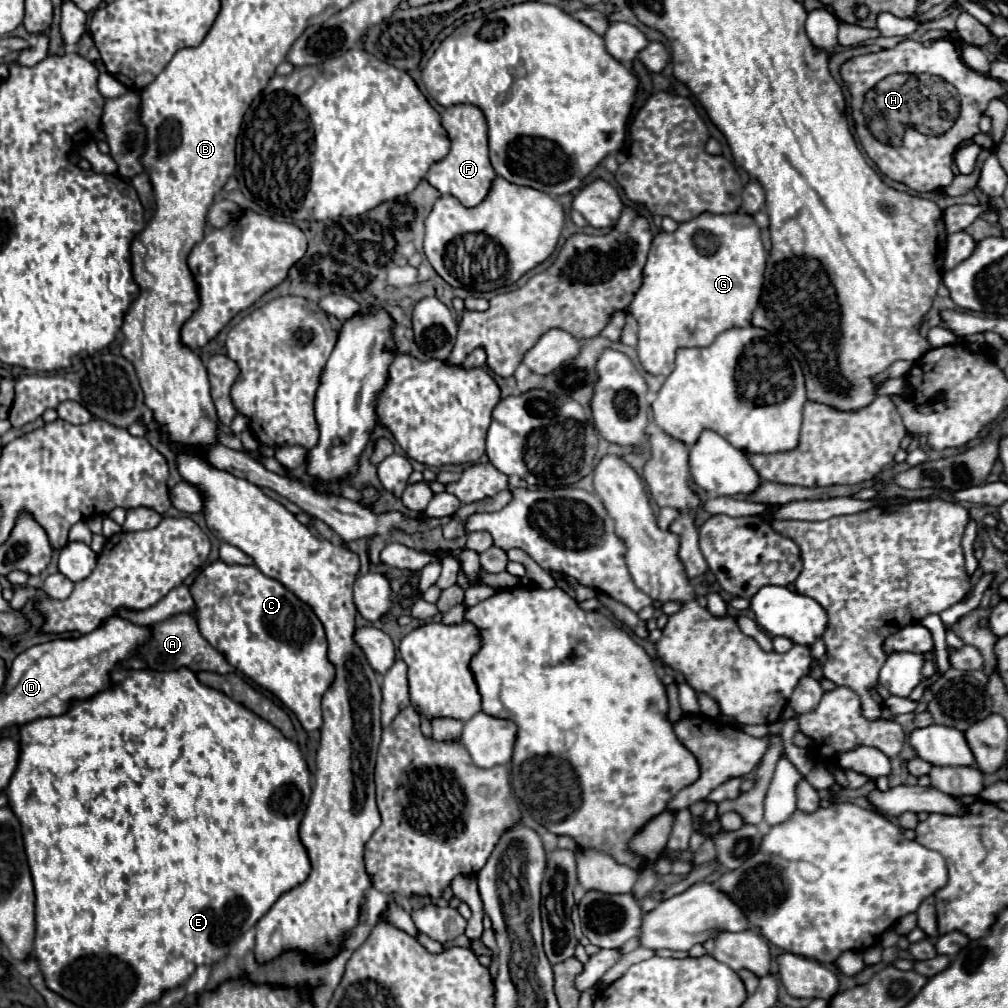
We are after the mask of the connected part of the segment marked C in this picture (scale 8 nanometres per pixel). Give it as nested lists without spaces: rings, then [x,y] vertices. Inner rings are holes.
[[[221,558],[207,564],[191,584],[191,596],[195,600],[195,618],[203,638],[221,652],[231,666],[243,672],[261,688],[273,692],[289,710],[295,712],[301,726],[309,730],[321,728],[321,696],[333,682],[333,666],[327,660],[327,638],[323,624],[293,592],[281,582],[267,578],[257,566],[225,564]]]

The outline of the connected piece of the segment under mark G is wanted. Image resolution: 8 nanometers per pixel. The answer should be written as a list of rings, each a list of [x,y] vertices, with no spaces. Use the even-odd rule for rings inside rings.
[[[743,212],[701,214],[679,224],[673,234],[657,234],[643,270],[643,286],[629,306],[639,324],[637,352],[643,368],[655,376],[669,376],[679,348],[705,348],[729,328],[751,326],[765,260],[759,226]]]

